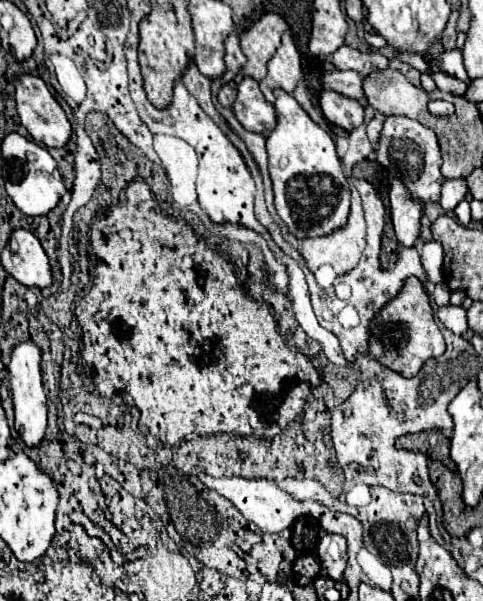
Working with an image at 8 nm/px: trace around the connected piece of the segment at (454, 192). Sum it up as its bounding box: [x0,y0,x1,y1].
[439,179,467,211]

